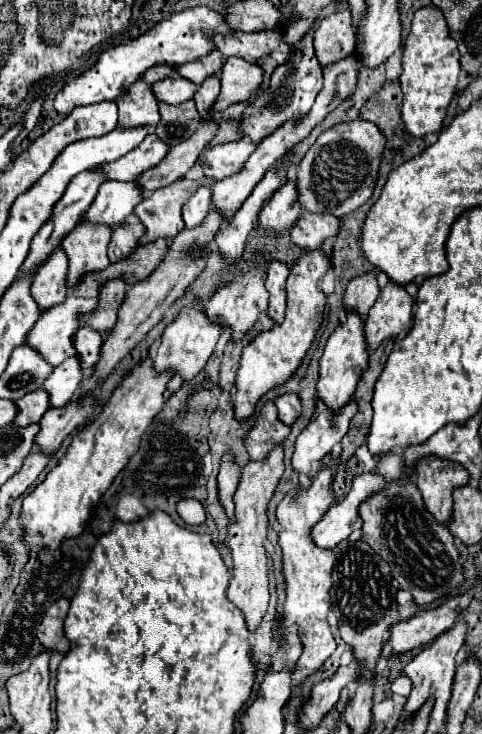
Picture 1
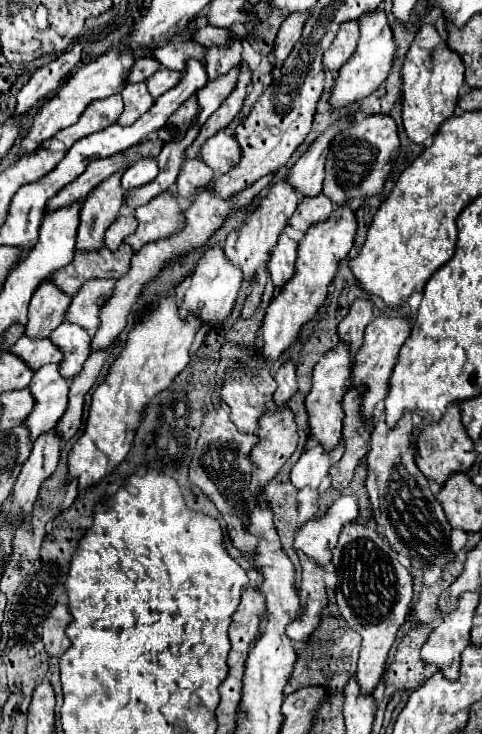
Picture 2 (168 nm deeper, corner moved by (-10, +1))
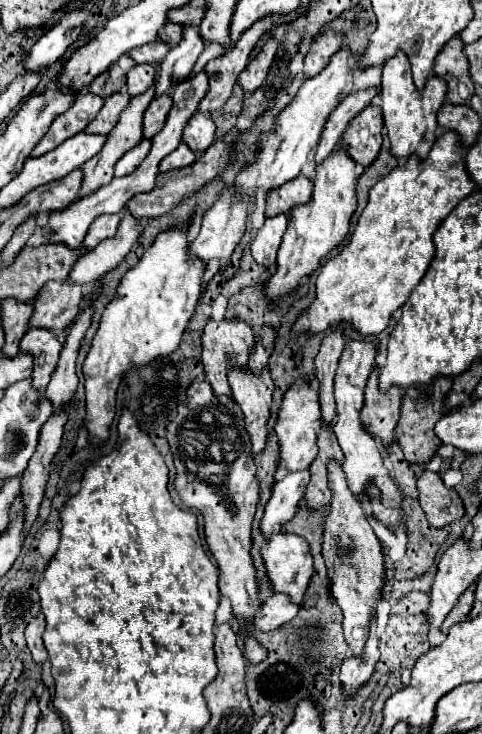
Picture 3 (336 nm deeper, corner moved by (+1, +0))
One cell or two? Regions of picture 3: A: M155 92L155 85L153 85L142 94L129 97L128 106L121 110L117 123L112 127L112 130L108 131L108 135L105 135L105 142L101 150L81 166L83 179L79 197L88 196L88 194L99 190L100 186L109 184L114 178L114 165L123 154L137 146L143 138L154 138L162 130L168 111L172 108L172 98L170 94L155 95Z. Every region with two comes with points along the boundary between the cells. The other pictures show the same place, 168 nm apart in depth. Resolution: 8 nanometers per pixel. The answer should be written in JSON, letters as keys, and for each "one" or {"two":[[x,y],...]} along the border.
{"A":{"two":[[155,95],[142,114],[141,131],[143,137]]}}

